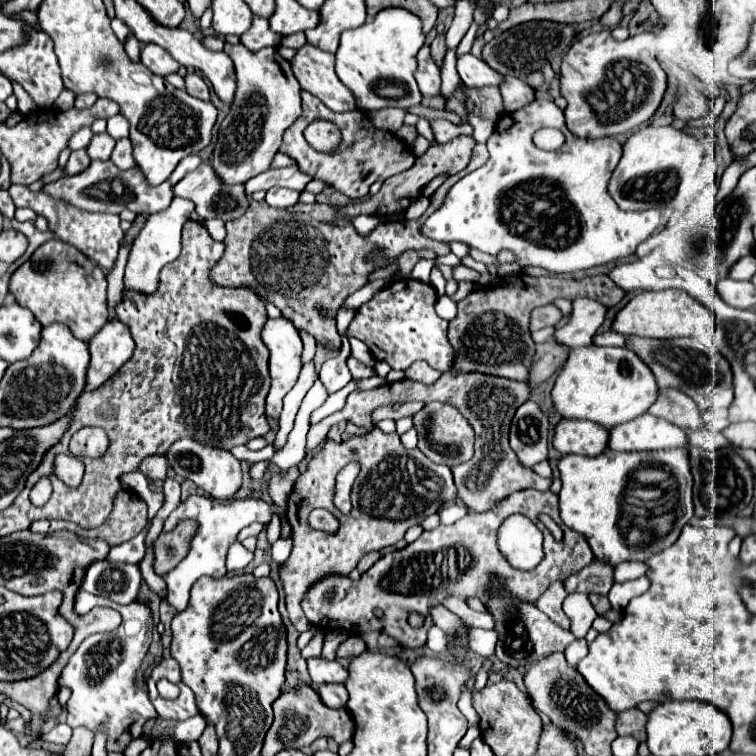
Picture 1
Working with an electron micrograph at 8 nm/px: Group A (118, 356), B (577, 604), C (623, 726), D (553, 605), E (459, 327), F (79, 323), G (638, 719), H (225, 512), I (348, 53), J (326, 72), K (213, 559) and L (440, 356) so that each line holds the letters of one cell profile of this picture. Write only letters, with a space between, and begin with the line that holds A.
A
B
C G
D
E
F
H K
I
J
L

